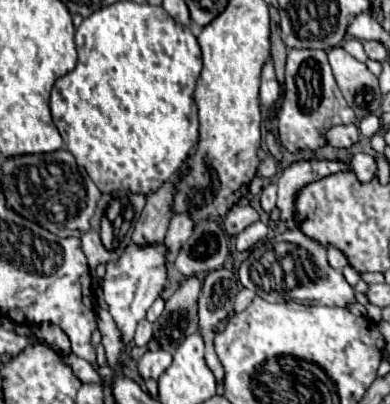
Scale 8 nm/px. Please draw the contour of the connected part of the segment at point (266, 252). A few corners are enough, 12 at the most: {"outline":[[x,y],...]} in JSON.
{"outline":[[300,228],[260,240],[244,288],[268,302],[342,306],[354,290]]}

